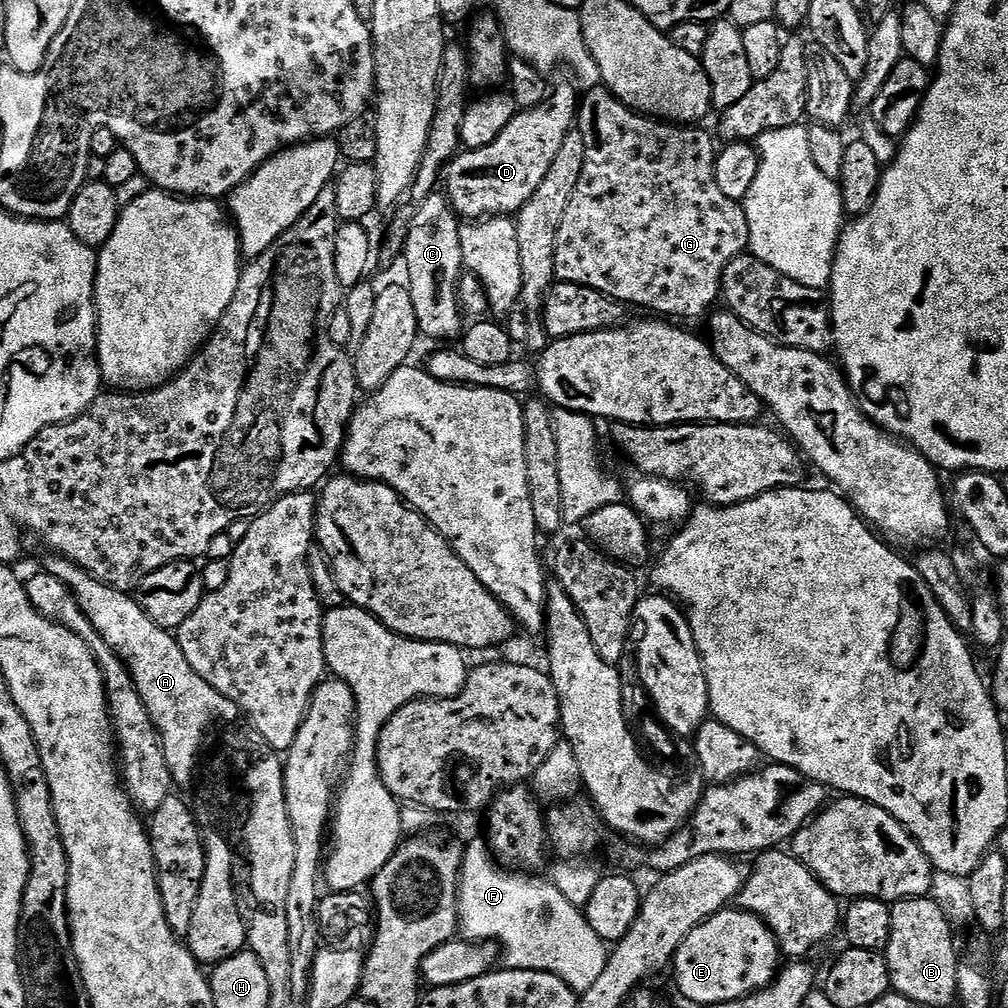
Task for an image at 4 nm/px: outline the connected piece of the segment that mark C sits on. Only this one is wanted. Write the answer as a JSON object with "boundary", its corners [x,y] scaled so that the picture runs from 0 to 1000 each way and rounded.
{"boundary":[[[434,188],[428,190],[422,198],[416,199],[412,203],[413,211],[410,212],[409,218],[407,217],[407,221],[405,222],[405,236],[401,239],[401,248],[399,251],[399,258],[402,258],[405,261],[405,278],[403,277],[403,285],[405,287],[405,291],[407,292],[407,300],[411,300],[411,312],[412,317],[415,319],[415,323],[417,324],[416,332],[418,334],[425,334],[429,337],[440,337],[437,339],[444,339],[444,337],[450,333],[455,334],[458,329],[458,324],[456,325],[456,270],[458,271],[458,267],[460,266],[460,257],[458,256],[458,240],[456,239],[456,231],[454,229],[454,215],[451,210],[448,209],[447,202],[444,201],[444,195],[441,193],[439,189]]]}

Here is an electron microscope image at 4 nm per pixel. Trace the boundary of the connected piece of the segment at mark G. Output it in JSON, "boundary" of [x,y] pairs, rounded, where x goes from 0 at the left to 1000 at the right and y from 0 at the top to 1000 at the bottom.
{"boundary":[[[598,85],[584,87],[578,92],[573,103],[573,129],[581,141],[581,161],[577,165],[577,177],[573,177],[573,185],[565,196],[565,204],[562,204],[562,212],[554,224],[554,236],[550,248],[553,279],[585,284],[585,288],[593,288],[606,298],[614,298],[620,304],[632,302],[635,306],[644,306],[647,309],[644,311],[654,312],[659,315],[674,315],[676,318],[687,317],[689,313],[701,314],[711,305],[716,294],[714,273],[729,254],[739,253],[743,249],[741,214],[738,211],[737,201],[720,196],[720,192],[716,192],[715,187],[712,186],[712,181],[708,177],[712,143],[708,135],[706,140],[705,133],[694,126],[698,125],[676,125],[628,111]]]}

